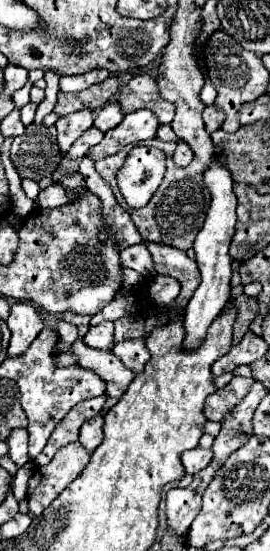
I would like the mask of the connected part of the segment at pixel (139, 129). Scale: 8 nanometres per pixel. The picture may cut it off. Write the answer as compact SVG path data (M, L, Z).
M138 109L134 113L128 113L118 127L110 129L104 135L104 139L96 147L90 149L88 157L98 161L98 159L104 159L108 155L114 155L124 145L130 145L130 143L136 143L136 141L154 139L156 131L158 131L158 125L160 125L158 119L148 109Z

